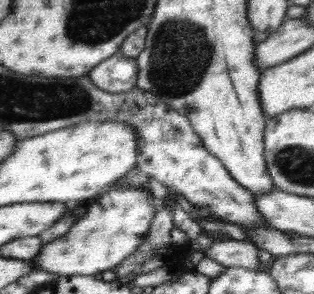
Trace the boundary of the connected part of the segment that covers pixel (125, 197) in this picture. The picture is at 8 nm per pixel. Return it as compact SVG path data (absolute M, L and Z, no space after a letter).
M113 184L92 207L84 210L70 233L43 246L33 265L35 269L61 275L89 276L113 269L143 245L155 214L154 196L148 188L120 188Z

